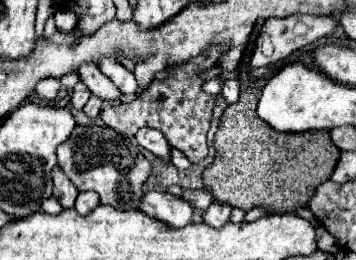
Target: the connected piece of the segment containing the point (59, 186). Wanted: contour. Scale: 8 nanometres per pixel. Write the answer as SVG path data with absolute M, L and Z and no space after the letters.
M56 167L54 175L52 175L52 179L54 179L54 193L52 195L58 199L58 203L62 207L74 207L74 201L78 197L78 189L70 183L70 179L66 175L58 175L58 173L60 173L60 169Z

